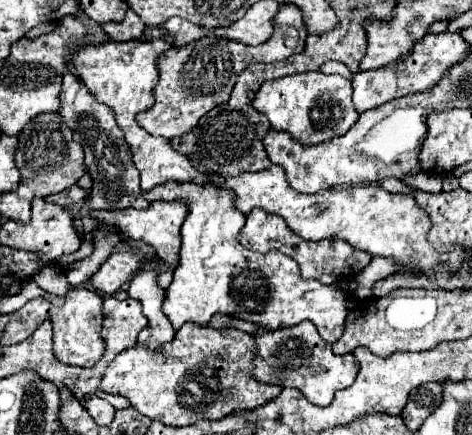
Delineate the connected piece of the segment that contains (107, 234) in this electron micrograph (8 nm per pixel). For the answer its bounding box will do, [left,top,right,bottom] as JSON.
[64,200,188,286]

